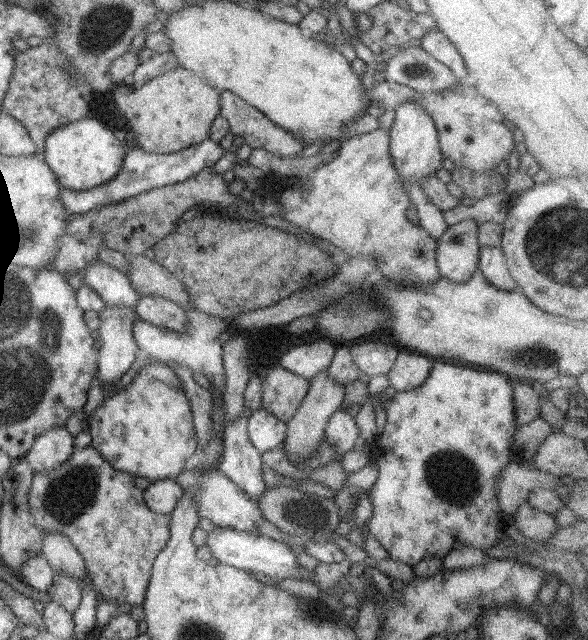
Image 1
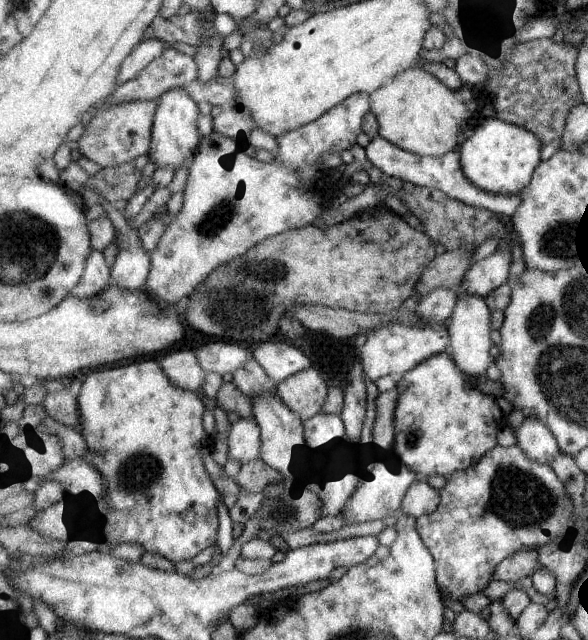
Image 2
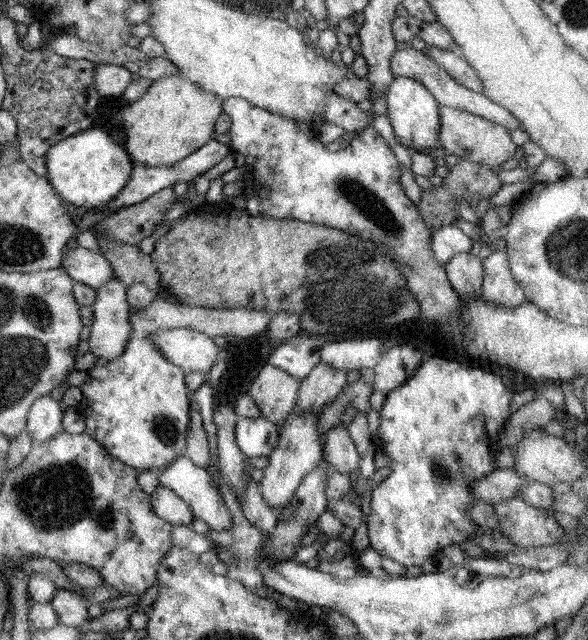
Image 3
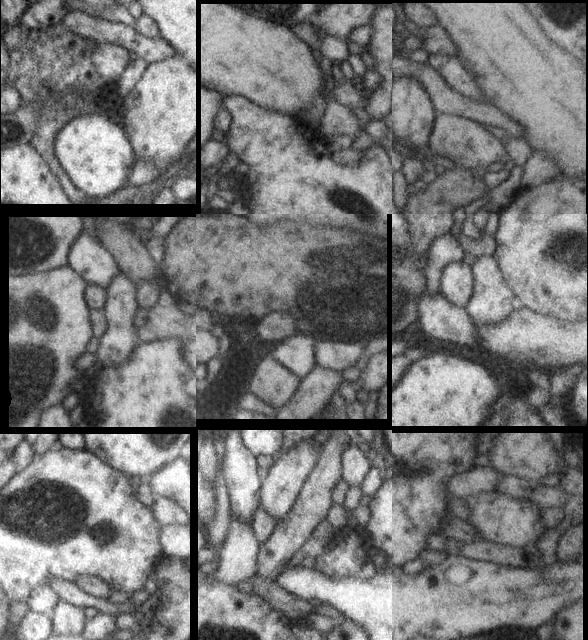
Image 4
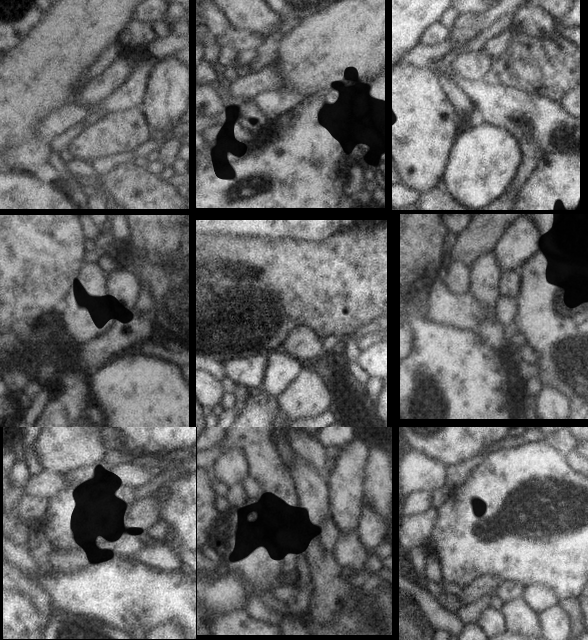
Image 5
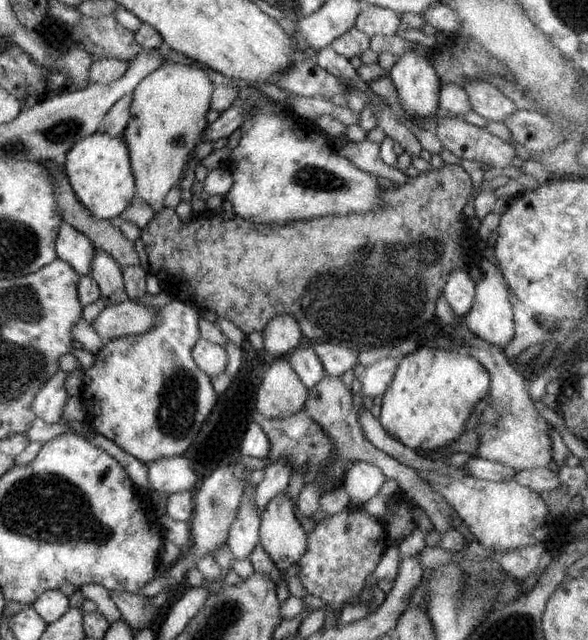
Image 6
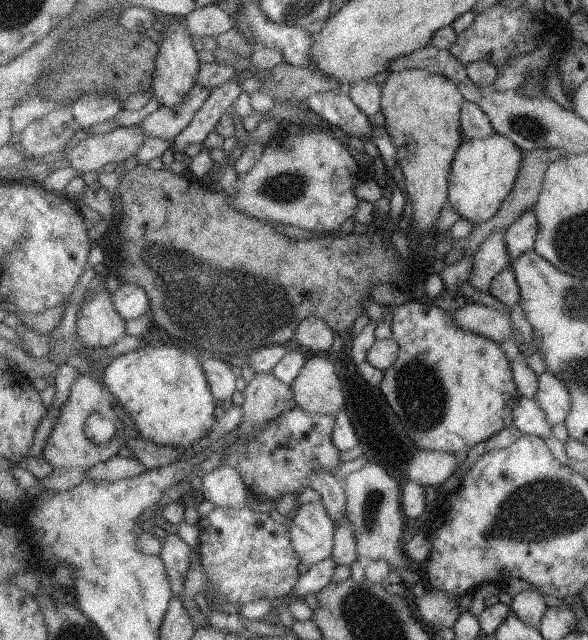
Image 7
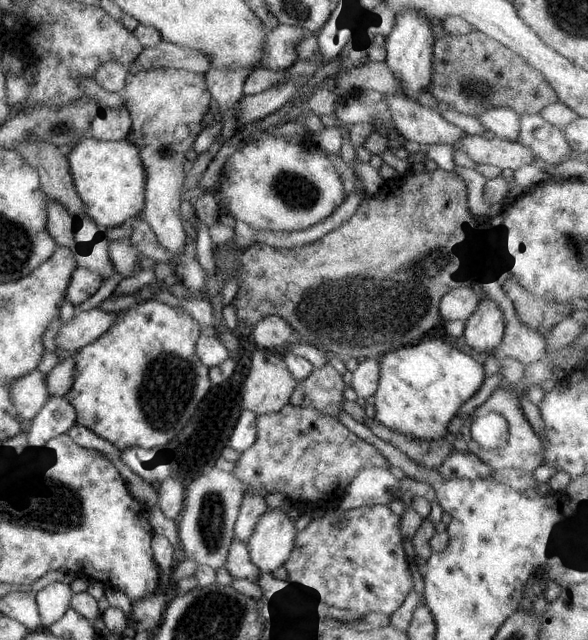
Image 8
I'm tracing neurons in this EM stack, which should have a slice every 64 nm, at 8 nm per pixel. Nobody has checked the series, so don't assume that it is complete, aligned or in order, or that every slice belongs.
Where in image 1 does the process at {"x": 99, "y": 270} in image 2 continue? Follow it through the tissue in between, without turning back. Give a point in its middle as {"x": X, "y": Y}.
{"x": 493, "y": 264}

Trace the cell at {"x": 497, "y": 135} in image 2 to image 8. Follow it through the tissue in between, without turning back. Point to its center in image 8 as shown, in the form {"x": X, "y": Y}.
{"x": 112, "y": 181}

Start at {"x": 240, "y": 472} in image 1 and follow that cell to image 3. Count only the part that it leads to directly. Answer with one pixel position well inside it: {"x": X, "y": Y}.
{"x": 258, "y": 513}

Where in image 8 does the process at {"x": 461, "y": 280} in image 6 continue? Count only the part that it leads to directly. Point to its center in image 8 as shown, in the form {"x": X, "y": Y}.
{"x": 459, "y": 304}

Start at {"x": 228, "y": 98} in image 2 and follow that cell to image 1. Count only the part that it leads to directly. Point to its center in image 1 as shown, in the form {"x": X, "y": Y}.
{"x": 472, "y": 133}

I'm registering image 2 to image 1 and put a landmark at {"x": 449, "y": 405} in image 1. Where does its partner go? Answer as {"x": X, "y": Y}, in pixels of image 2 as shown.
{"x": 138, "y": 405}

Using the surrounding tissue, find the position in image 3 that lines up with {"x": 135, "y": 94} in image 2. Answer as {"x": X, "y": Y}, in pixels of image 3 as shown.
{"x": 457, "y": 96}

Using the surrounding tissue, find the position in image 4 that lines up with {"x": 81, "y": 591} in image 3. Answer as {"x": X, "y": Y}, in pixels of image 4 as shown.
{"x": 79, "y": 596}

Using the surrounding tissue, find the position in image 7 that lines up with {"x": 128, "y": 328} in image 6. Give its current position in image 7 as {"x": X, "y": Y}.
{"x": 465, "y": 328}

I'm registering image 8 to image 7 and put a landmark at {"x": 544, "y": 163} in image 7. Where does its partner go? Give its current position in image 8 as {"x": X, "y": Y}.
{"x": 43, "y": 163}

